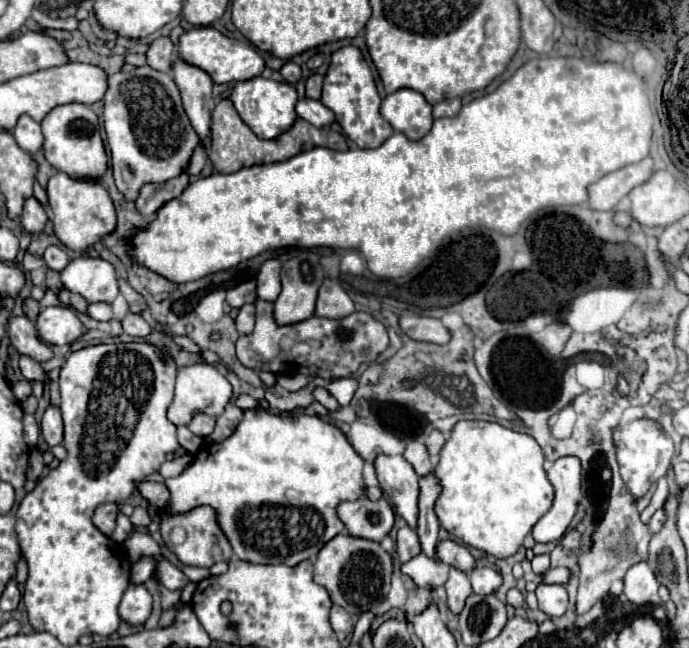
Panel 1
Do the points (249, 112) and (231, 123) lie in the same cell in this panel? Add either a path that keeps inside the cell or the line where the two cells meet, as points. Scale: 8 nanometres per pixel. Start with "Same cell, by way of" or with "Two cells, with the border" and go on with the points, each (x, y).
Two cells, with the border (227, 96), (234, 104), (240, 119), (250, 127), (258, 139), (270, 140), (279, 137), (294, 124), (297, 118)

